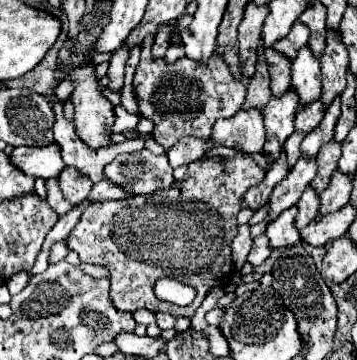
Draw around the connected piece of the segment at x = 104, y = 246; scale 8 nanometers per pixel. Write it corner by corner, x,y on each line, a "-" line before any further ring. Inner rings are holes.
249,155
235,157
209,157
193,161
187,167
187,175
183,181
175,181
171,189
159,189
153,195
129,197
119,201
93,201
81,215
75,231
67,237
67,247
73,249
83,263
105,265
111,271
111,299
121,311
137,311
149,309
153,313
169,313
173,317
193,317
195,309
201,305
205,295
215,285
227,285
233,273
231,259
231,241
237,235
237,213
241,211
243,195
249,187
261,183
265,177
265,169
257,165
-
219,259
225,259
221,265
-
161,277
175,277
197,289
197,297
187,307
175,307
171,303
163,303
153,295
153,285

